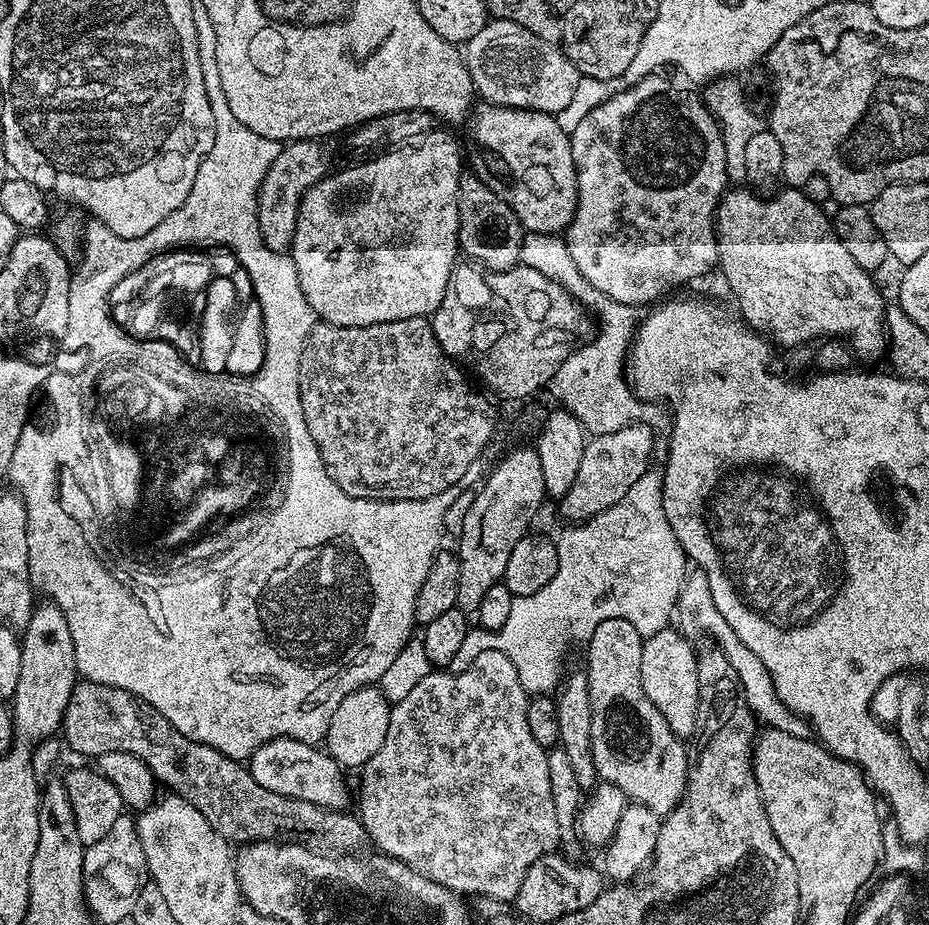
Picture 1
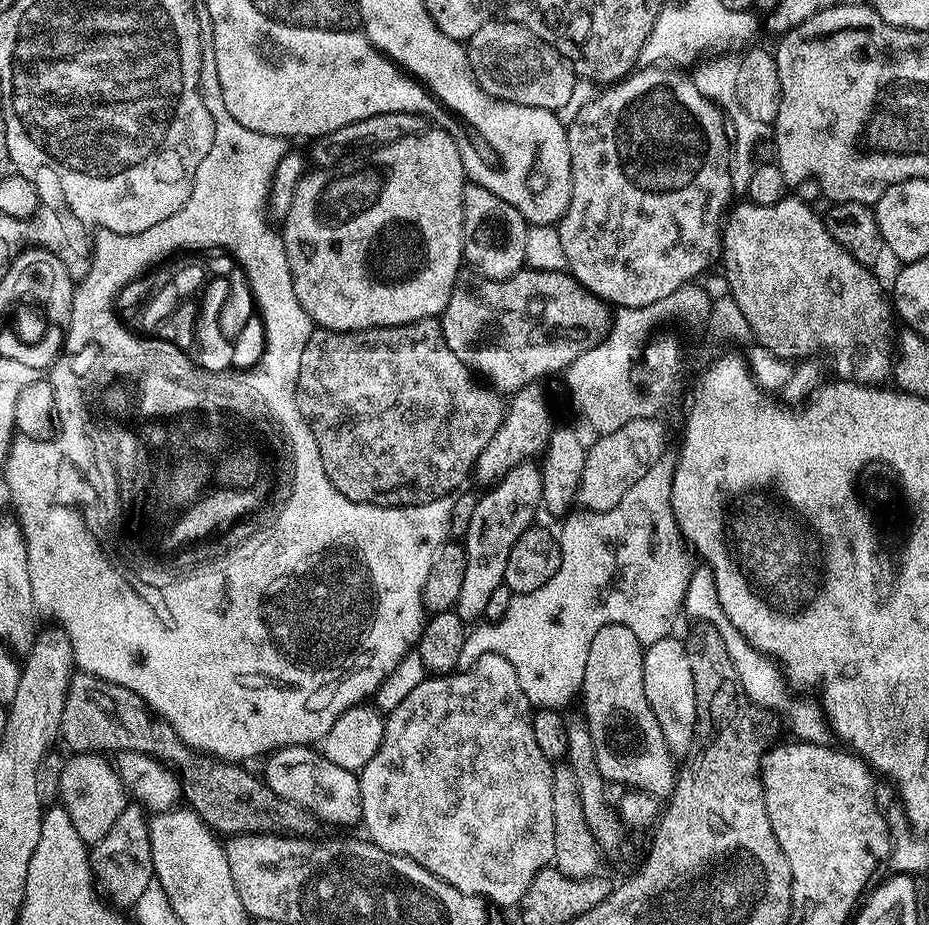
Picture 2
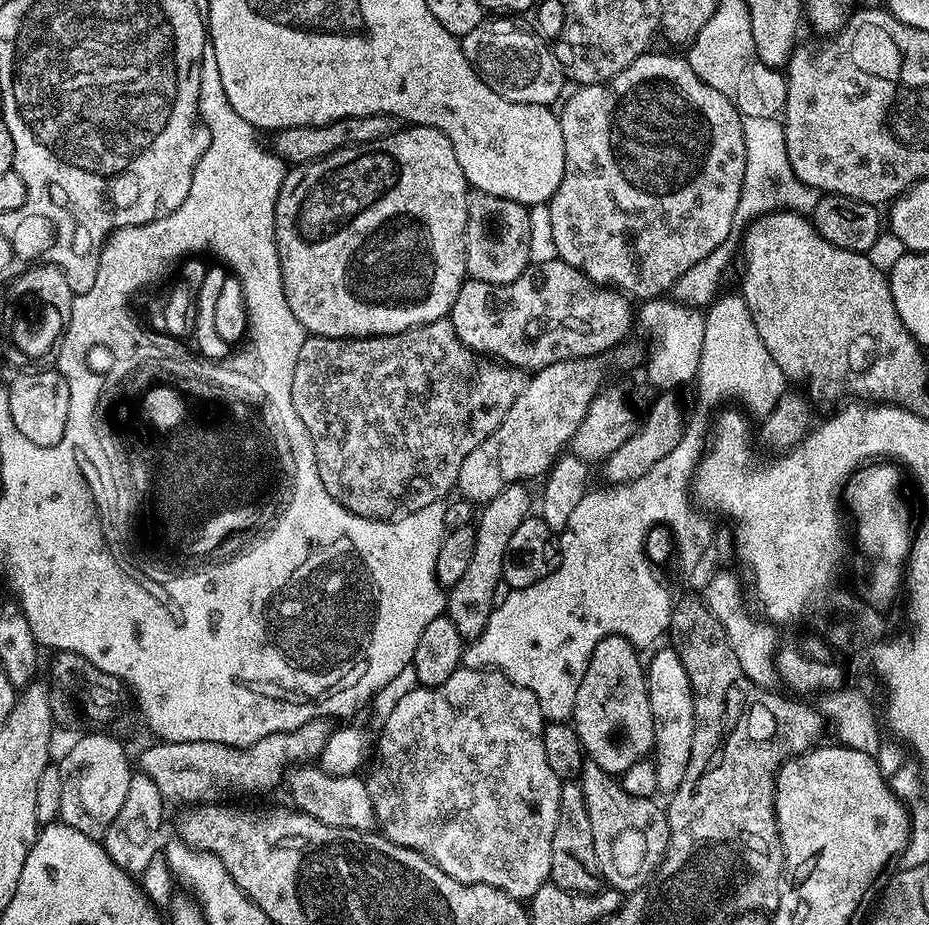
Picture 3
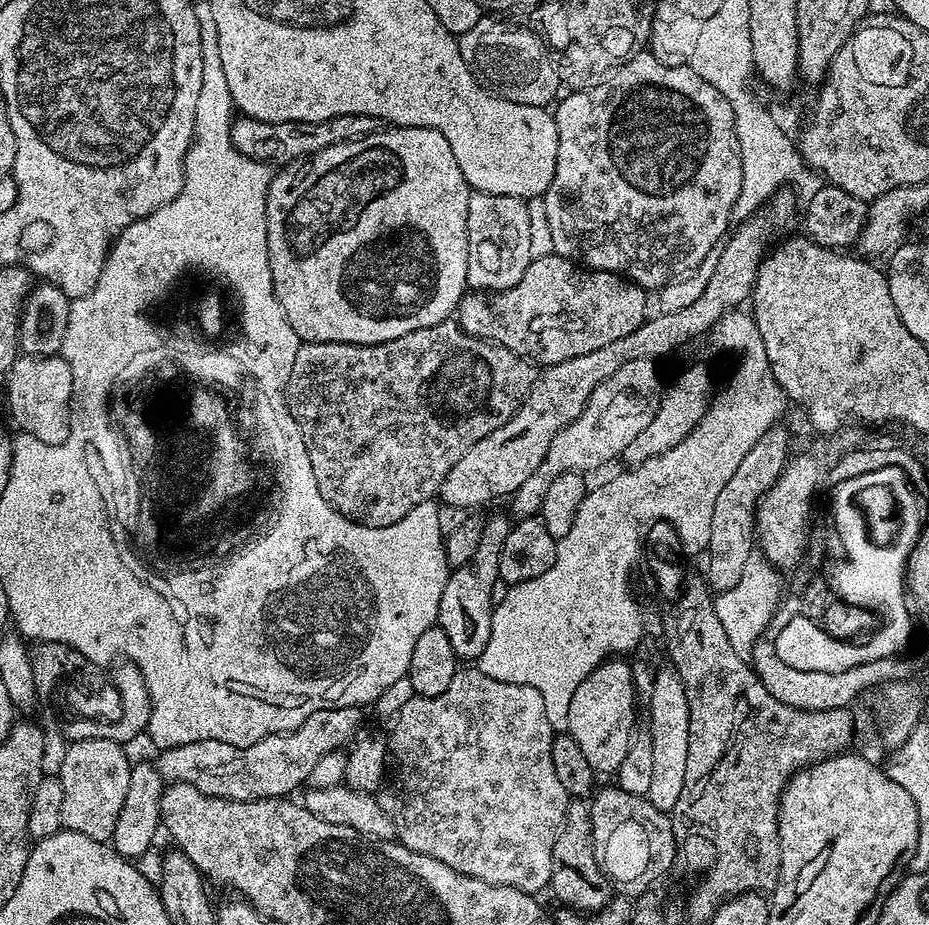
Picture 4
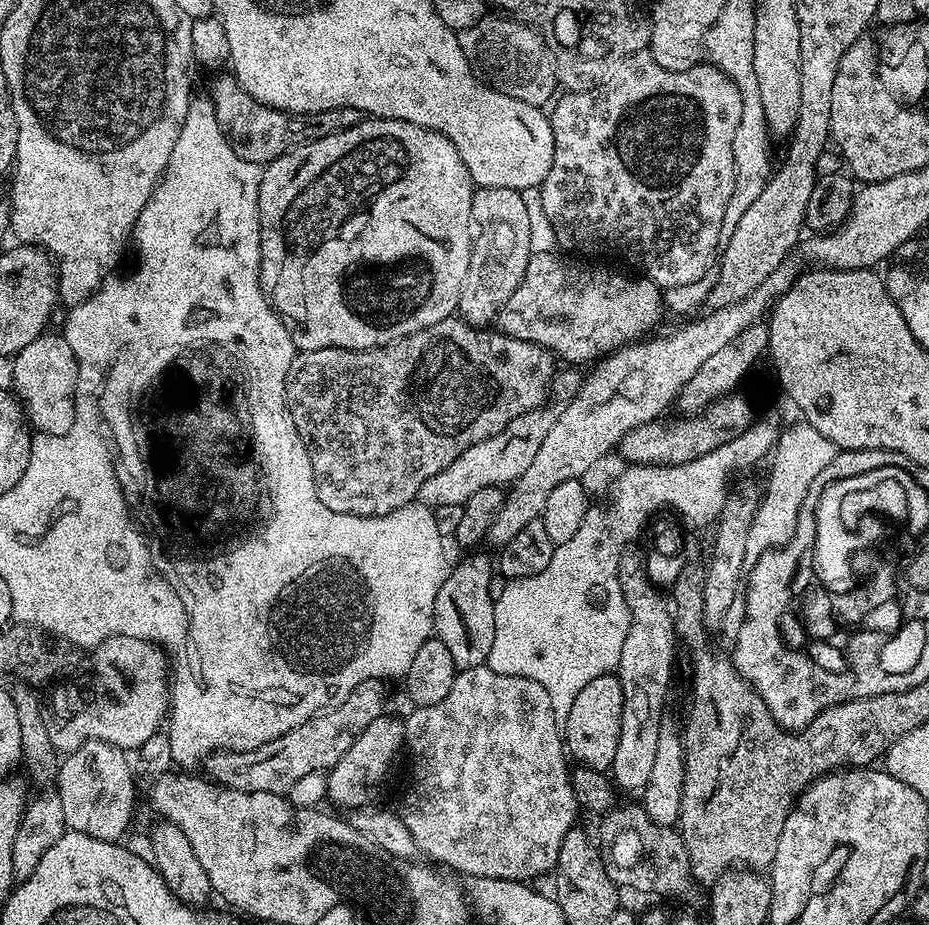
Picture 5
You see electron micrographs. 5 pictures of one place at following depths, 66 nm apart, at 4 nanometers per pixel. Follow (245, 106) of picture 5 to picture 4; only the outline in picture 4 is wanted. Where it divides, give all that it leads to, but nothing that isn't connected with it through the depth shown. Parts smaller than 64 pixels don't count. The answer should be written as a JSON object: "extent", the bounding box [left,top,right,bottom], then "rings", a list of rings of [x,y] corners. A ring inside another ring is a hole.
{"extent":[232,114,381,166],"rings":[[[342,114],[338,118],[326,118],[326,122],[317,124],[271,124],[261,120],[240,118],[232,125],[232,144],[243,156],[260,160],[269,166],[291,164],[293,160],[303,160],[326,146],[338,142],[357,140],[369,136],[381,127],[381,120],[366,114]]]}

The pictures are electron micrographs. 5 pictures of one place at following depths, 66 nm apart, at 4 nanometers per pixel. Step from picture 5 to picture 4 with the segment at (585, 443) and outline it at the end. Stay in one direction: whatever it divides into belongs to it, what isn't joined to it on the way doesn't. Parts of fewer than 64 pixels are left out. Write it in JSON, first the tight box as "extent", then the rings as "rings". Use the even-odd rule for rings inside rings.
{"extent":[510,359,662,517],"rings":[[[655,359],[631,360],[618,366],[610,378],[598,385],[594,394],[590,394],[590,402],[586,402],[586,410],[582,410],[574,422],[554,434],[554,442],[550,442],[550,450],[546,450],[546,458],[542,458],[538,470],[534,470],[534,474],[530,474],[530,478],[526,478],[526,482],[522,482],[522,486],[512,493],[510,503],[513,517],[537,515],[542,501],[546,499],[546,490],[550,490],[550,482],[554,482],[558,474],[589,474],[595,468],[623,457],[626,446],[630,446],[630,442],[634,442],[634,438],[638,438],[638,434],[650,426],[660,405],[662,383],[656,373],[656,365]]]}

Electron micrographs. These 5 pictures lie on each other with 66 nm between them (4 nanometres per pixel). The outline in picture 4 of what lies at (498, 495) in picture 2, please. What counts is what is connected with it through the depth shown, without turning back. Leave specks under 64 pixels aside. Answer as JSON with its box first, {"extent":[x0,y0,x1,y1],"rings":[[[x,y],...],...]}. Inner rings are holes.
{"extent":[438,516,510,662],"rings":[[[496,516],[485,523],[478,550],[471,556],[470,562],[466,562],[466,566],[449,571],[442,590],[442,602],[438,602],[438,626],[446,630],[446,638],[450,638],[450,646],[454,646],[456,657],[461,661],[468,660],[464,662],[476,662],[490,640],[491,594],[494,582],[500,579],[498,562],[502,558],[502,542],[506,542],[510,527],[509,517],[505,516]]]}

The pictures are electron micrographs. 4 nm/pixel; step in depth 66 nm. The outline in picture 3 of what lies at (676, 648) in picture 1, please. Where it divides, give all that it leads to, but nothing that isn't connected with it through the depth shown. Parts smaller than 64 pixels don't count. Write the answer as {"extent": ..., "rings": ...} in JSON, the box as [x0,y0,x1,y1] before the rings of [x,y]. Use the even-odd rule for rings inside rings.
{"extent":[646,646,694,794],"rings":[[[670,646],[660,649],[646,666],[648,701],[654,719],[655,746],[652,763],[656,772],[657,786],[661,793],[671,794],[682,784],[690,762],[694,736],[693,690],[682,660]]]}

